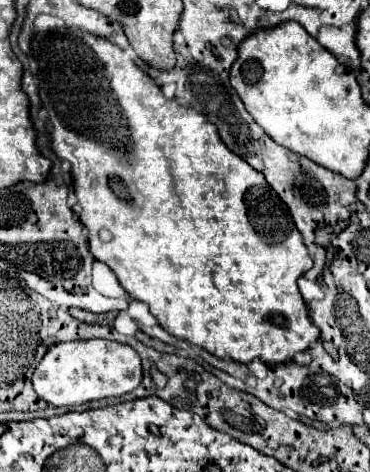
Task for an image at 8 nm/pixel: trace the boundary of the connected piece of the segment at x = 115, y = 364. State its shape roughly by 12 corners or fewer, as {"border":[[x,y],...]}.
{"border":[[53,345],[33,387],[63,407],[125,395],[141,379],[133,347]]}

